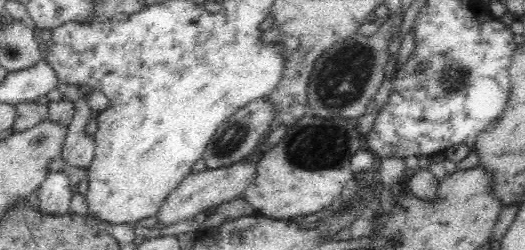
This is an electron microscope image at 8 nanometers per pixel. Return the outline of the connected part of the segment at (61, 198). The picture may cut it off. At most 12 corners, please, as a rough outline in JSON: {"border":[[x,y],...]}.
{"border":[[50,171],[37,196],[42,214],[66,216],[71,182]]}

